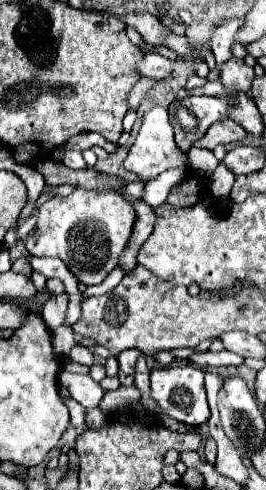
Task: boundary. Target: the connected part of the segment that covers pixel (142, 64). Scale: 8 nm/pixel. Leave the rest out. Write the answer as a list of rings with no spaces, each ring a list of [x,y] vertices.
[[[144,54],[138,62],[138,72],[144,78],[164,78],[172,72],[172,62],[160,54]]]

